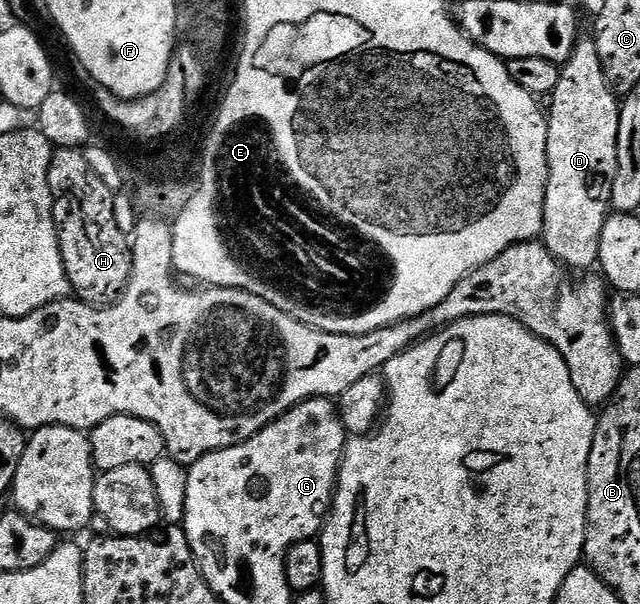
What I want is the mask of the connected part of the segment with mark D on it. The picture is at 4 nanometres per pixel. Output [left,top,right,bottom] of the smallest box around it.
[542,35,620,271]

